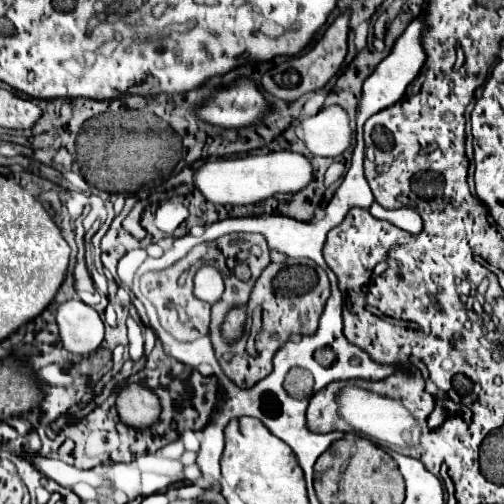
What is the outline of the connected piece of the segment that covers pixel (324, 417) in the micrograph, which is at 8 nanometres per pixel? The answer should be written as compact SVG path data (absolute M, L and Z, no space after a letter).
M338 383L328 385L326 389L318 391L316 395L312 395L308 411L306 411L306 425L312 433L330 433L330 431L350 431L350 427L346 425L346 421L342 421L342 417L338 417L338 403L334 401L334 397L338 397Z

